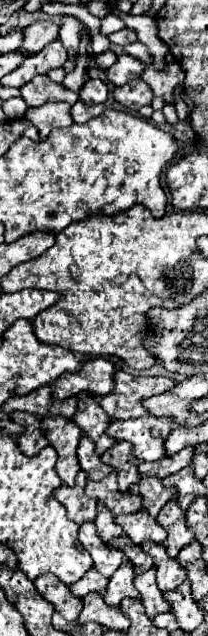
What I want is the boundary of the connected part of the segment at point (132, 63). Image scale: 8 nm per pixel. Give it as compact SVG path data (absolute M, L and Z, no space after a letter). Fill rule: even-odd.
M113 48L113 52L119 56L119 60L117 60L117 64L113 64L107 70L107 82L111 82L113 86L123 86L125 82L137 78L143 72L145 64L133 56L125 54L123 48Z

